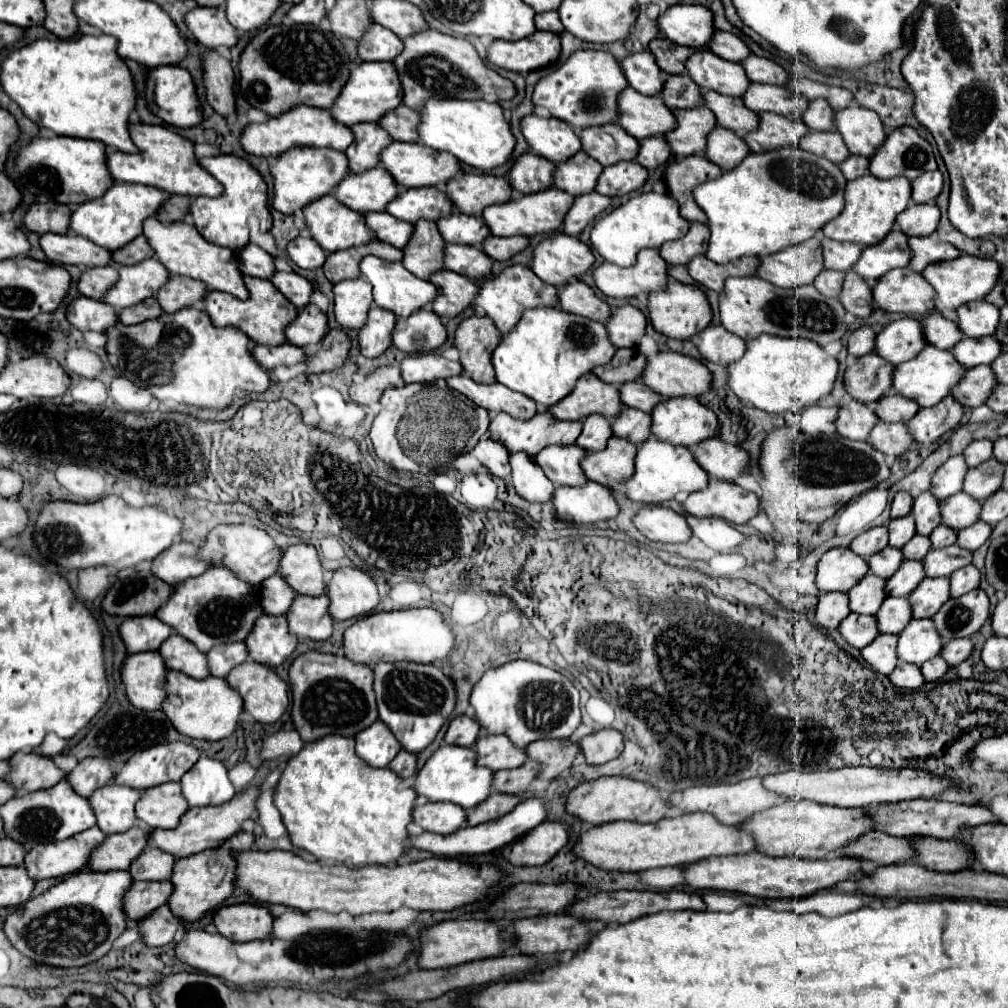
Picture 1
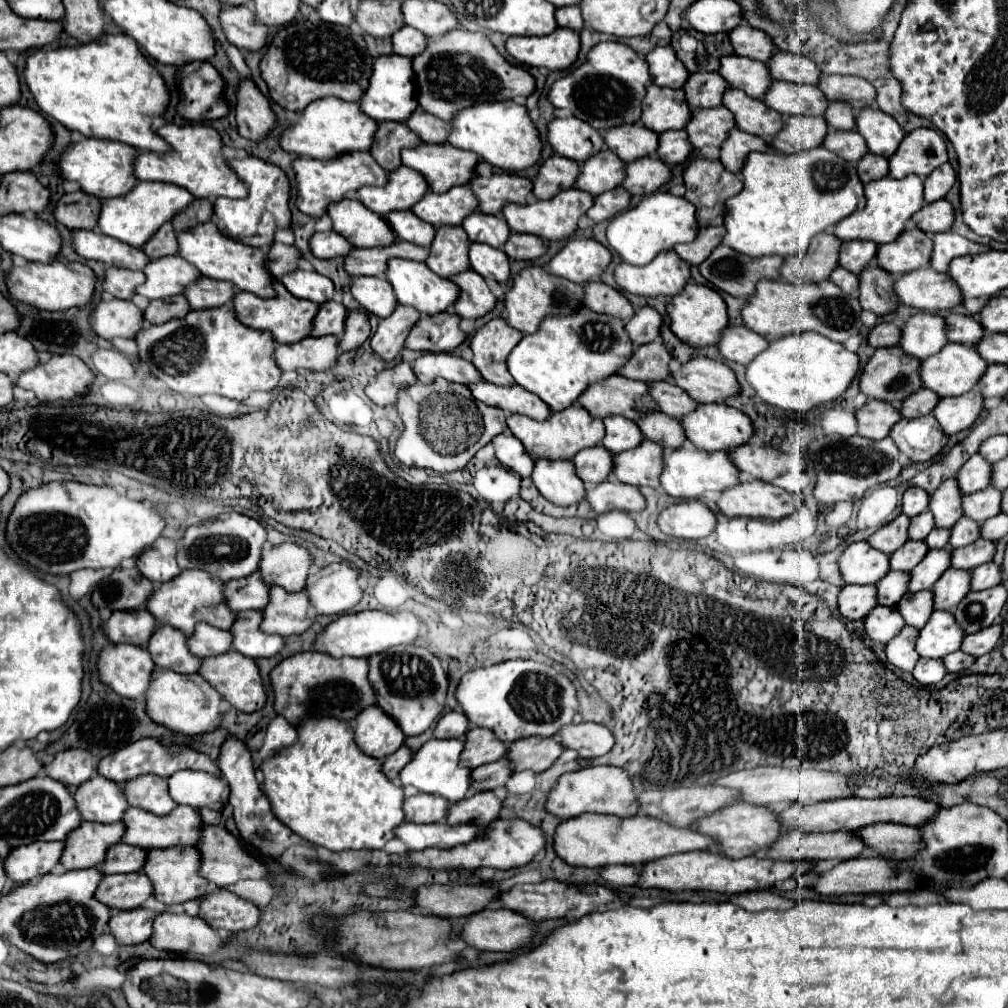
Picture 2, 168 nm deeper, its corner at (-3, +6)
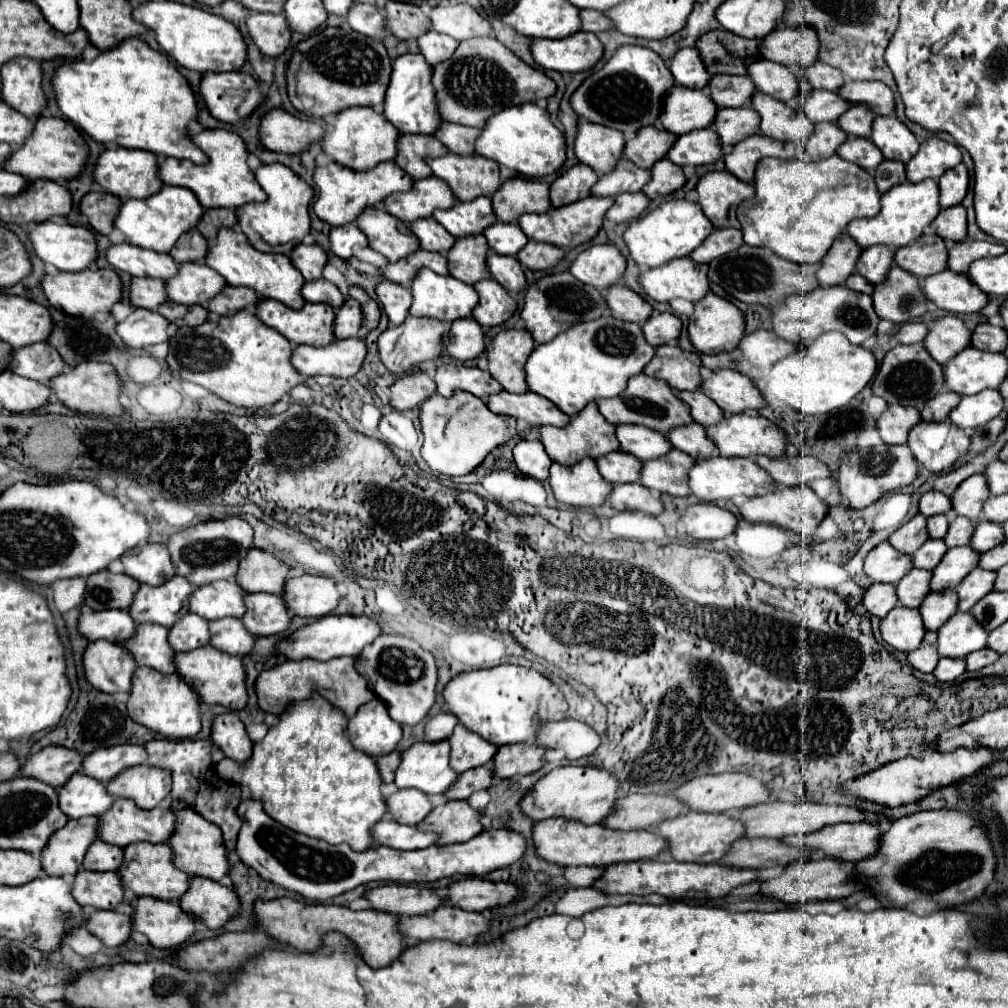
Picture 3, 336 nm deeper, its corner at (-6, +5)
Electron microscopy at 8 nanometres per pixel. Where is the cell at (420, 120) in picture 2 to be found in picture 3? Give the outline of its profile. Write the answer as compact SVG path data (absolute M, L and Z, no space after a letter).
M442 123L440 129L434 133L434 137L448 147L448 151L458 155L472 155L474 147L472 141L476 141L476 135L480 135L480 129L454 125L454 123Z

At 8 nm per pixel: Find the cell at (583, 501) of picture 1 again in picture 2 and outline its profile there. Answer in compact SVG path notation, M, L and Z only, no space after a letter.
M605 480L601 484L587 486L585 500L593 506L595 512L611 512L611 510L623 510L623 512L641 512L645 510L645 496L639 492L639 488L617 482L617 480Z

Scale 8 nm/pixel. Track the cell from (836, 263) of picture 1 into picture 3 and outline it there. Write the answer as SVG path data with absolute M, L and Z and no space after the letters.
M872 245L868 249L862 251L858 263L856 263L856 271L868 279L870 283L880 283L884 281L884 275L888 273L888 267L892 267L894 263L894 249L886 247L886 245Z

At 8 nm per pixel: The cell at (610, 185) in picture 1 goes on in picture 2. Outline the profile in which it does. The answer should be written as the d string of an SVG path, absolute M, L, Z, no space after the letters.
M639 158L627 166L623 188L633 196L649 196L671 180L671 168L659 158Z

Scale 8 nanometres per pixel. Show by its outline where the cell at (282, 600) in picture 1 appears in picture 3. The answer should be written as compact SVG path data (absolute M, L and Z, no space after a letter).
M236 581L210 583L208 587L198 587L192 595L192 613L216 621L222 617L242 617L246 613L244 603L246 591Z

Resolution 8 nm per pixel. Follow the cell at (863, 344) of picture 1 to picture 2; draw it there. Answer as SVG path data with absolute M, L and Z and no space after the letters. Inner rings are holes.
M883 322L877 324L871 334L869 334L869 346L873 348L887 348L887 346L897 346L901 340L901 326L895 322ZM897 328L897 330L895 330Z

